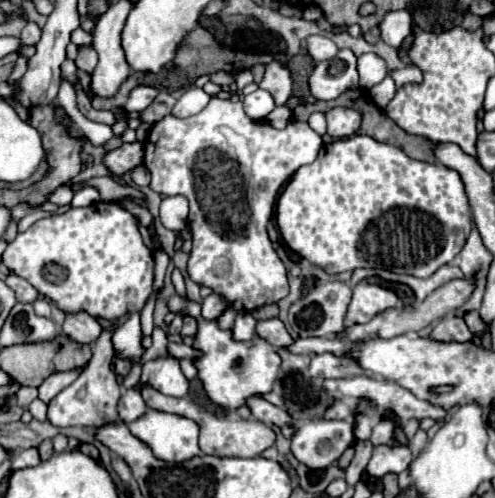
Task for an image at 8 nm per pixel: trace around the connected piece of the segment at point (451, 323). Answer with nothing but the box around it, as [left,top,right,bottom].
[431,314,473,342]

